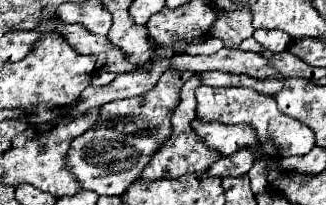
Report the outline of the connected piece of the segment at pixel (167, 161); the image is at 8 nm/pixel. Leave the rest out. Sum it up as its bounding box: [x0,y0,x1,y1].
[141,77,221,181]

